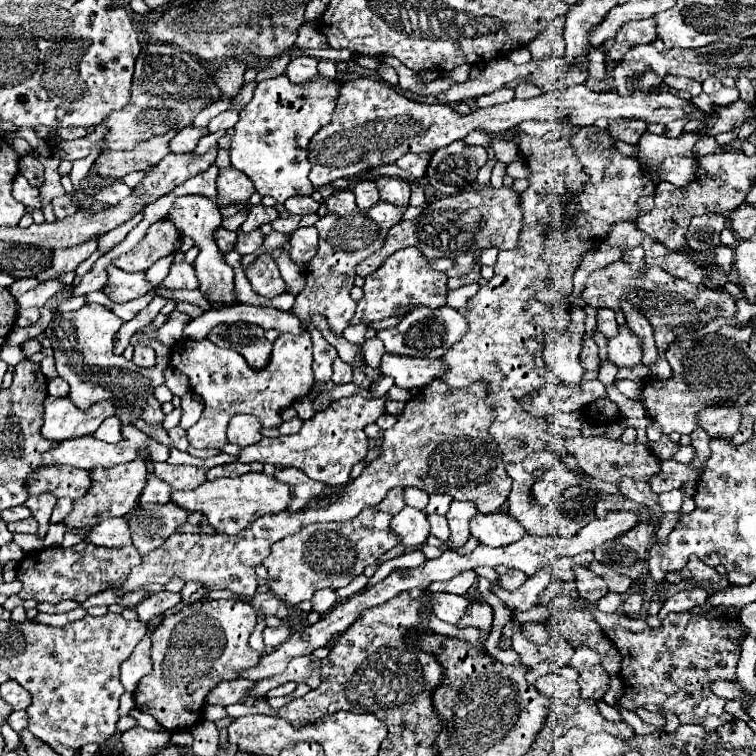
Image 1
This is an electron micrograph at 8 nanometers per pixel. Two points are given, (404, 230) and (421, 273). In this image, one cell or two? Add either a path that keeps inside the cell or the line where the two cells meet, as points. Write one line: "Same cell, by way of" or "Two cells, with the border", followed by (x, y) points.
Two cells, with the border (365, 278), (367, 275), (376, 272), (392, 254), (408, 246), (420, 249), (420, 252), (430, 260)

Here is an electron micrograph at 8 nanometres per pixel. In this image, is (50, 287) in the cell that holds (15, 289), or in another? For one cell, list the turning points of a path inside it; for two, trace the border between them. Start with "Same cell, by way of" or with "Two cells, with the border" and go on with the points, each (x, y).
Two cells, with the border (17, 300), (20, 298), (21, 295), (23, 295), (31, 289), (36, 288), (40, 284), (44, 283), (44, 281)

